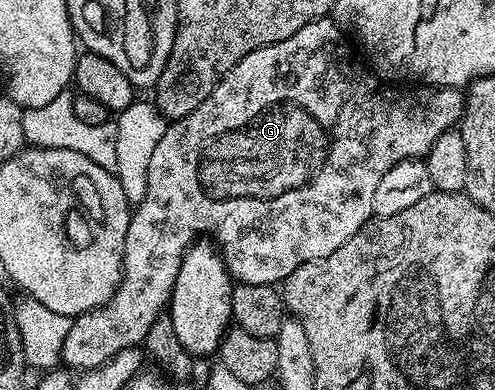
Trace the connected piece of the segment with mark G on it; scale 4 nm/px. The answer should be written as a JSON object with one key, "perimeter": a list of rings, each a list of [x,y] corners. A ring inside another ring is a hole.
{"perimeter":[[[324,17],[297,29],[297,33],[293,33],[293,37],[285,37],[285,41],[270,43],[241,57],[241,61],[237,61],[233,69],[229,69],[221,76],[213,93],[209,93],[209,97],[205,97],[205,101],[201,101],[201,105],[197,105],[193,113],[189,113],[184,119],[174,120],[166,128],[164,136],[157,144],[157,149],[153,152],[153,157],[150,158],[145,197],[133,207],[131,212],[129,229],[125,233],[122,278],[119,287],[105,305],[95,307],[92,311],[71,319],[69,333],[65,336],[62,357],[62,362],[68,368],[79,373],[87,372],[108,363],[115,354],[121,353],[126,347],[142,344],[145,333],[149,333],[149,325],[153,325],[153,321],[157,321],[157,317],[170,304],[183,254],[196,240],[205,236],[203,234],[212,235],[211,239],[218,254],[222,256],[223,263],[235,283],[279,285],[289,277],[289,273],[293,273],[293,269],[297,269],[297,265],[305,265],[305,261],[313,261],[317,257],[329,257],[333,249],[345,245],[345,241],[349,241],[353,233],[357,233],[357,229],[361,229],[367,220],[372,218],[373,193],[377,189],[377,184],[381,182],[381,177],[385,177],[386,171],[406,159],[423,159],[433,149],[433,141],[437,141],[441,133],[452,130],[459,123],[464,107],[464,92],[460,88],[392,85],[376,75],[374,70],[368,69],[362,62],[359,64],[355,60],[355,55],[343,35],[346,34],[335,24],[334,19]]]}

